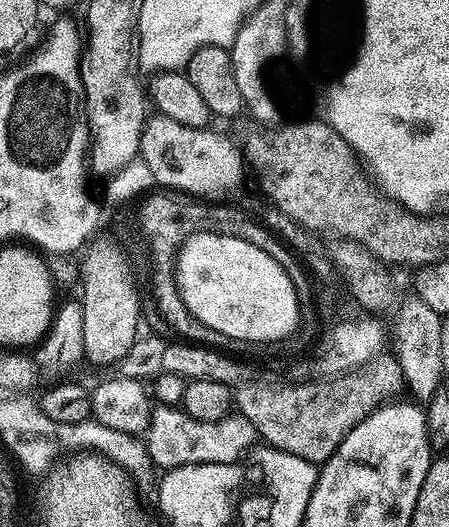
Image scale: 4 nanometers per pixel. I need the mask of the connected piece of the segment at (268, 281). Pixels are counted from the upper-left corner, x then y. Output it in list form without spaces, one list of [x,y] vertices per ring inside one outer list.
[[[195,231],[183,240],[177,253],[174,278],[180,295],[188,311],[192,311],[200,323],[208,323],[212,331],[241,341],[277,343],[296,329],[296,291],[284,267],[259,247],[226,233]]]

